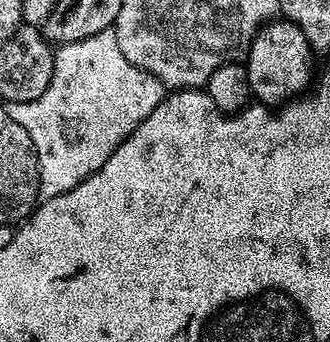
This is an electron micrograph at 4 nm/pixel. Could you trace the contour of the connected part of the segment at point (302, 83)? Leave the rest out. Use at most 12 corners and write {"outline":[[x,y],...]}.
{"outline":[[265,22],[244,59],[251,95],[271,108],[311,85],[308,40]]}

